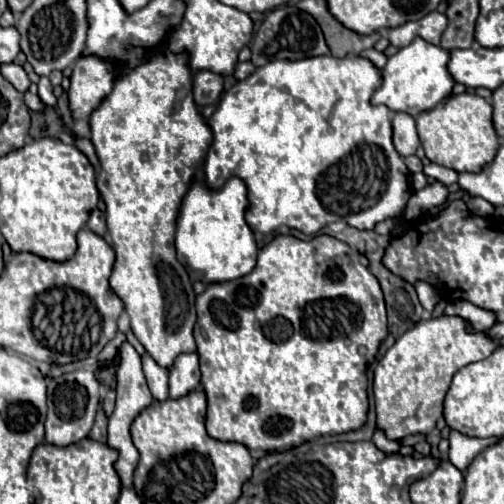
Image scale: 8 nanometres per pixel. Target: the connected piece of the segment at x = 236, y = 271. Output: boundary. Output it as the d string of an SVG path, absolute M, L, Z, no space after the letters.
M229 180L219 190L207 190L203 182L193 182L183 198L177 218L177 258L183 266L189 266L203 274L203 282L229 282L245 276L255 268L257 242L255 232L245 220L247 212L247 186L243 180Z

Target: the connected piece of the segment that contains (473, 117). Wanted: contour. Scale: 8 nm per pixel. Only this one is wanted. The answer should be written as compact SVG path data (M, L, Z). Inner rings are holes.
M451 94L435 108L421 112L417 118L417 132L425 154L431 162L453 168L457 172L477 172L483 164L495 158L499 136L491 122L491 104L477 94Z

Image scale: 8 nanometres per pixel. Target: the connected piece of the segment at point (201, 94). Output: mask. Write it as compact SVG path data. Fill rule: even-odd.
M199 70L193 78L193 96L199 106L217 104L223 94L223 76L207 70Z

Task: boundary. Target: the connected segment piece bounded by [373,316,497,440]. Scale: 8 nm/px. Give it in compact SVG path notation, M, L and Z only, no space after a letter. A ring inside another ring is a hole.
M441 316L433 320L423 320L415 328L407 330L389 350L387 354L379 360L375 368L375 406L377 406L377 426L385 430L385 436L391 440L401 440L409 434L429 434L439 416L443 414L443 400L449 390L453 374L477 360L487 358L497 344L487 338L483 332L481 334L469 334L465 330L465 322L459 316Z

